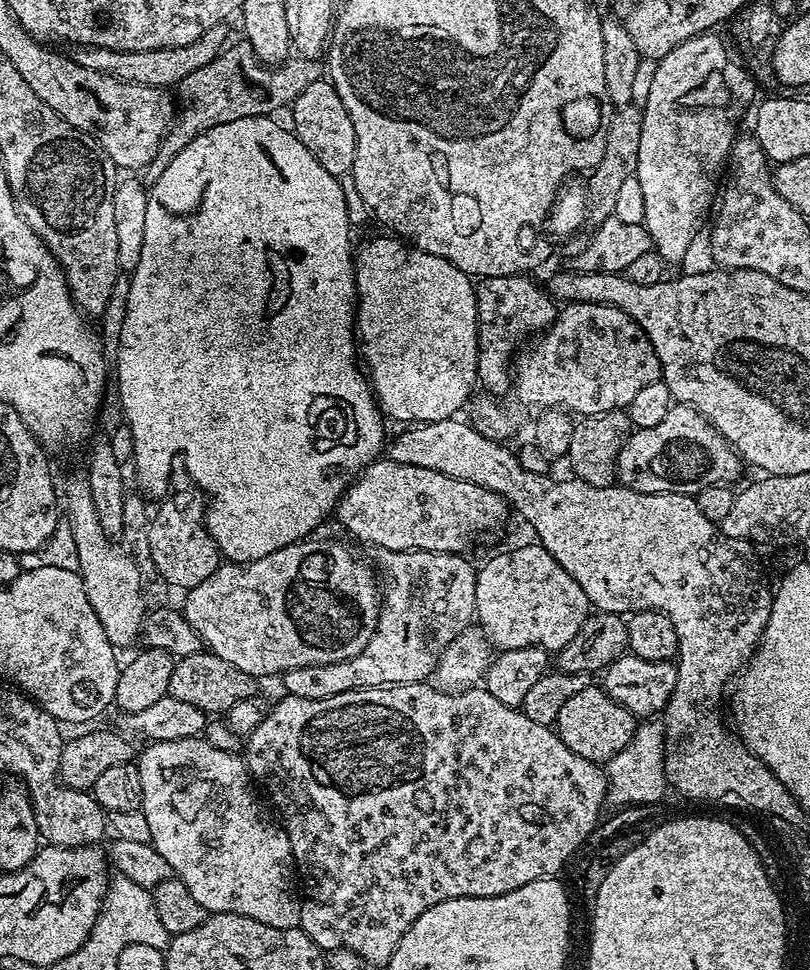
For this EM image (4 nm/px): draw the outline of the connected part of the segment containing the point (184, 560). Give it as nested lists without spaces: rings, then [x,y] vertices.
[[[173,475],[168,495],[155,505],[148,522],[150,555],[154,557],[156,576],[176,588],[187,590],[206,582],[218,570],[222,557],[214,538],[204,524],[206,497],[187,475]]]

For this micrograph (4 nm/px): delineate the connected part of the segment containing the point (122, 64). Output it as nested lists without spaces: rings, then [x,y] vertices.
[[[219,24],[206,30],[202,38],[186,46],[159,48],[158,50],[110,50],[109,48],[80,46],[71,53],[70,58],[78,62],[78,66],[86,66],[86,70],[98,70],[98,74],[113,76],[127,84],[172,90],[182,82],[182,78],[186,78],[186,74],[194,74],[194,70],[202,70],[206,62],[213,60],[222,51],[229,39],[226,29],[224,24]]]

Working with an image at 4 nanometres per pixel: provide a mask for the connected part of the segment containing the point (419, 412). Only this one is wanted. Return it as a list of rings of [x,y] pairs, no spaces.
[[[383,235],[366,241],[361,248],[359,245],[354,256],[356,338],[358,356],[366,369],[368,383],[381,413],[389,421],[401,420],[401,425],[415,426],[453,419],[465,411],[478,384],[476,284],[473,277],[446,262],[446,258],[426,254],[395,235]]]

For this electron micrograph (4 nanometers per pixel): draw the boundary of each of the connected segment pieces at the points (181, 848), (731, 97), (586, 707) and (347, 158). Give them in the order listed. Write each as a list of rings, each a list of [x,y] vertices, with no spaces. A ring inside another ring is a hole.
[[[182,738],[174,742],[162,742],[161,740],[149,743],[148,748],[139,753],[138,767],[142,774],[142,798],[144,807],[142,809],[146,822],[150,825],[151,844],[156,847],[158,854],[170,862],[175,879],[181,880],[194,894],[194,899],[198,901],[208,913],[221,912],[222,914],[238,914],[246,918],[254,918],[266,926],[275,928],[299,928],[300,926],[300,902],[301,893],[298,891],[298,869],[296,859],[292,853],[292,843],[288,837],[288,831],[282,827],[281,821],[266,807],[265,801],[256,797],[258,793],[257,785],[248,772],[248,765],[244,762],[243,755],[227,752],[224,748],[219,748],[216,744],[211,744],[205,738]]]
[[[712,30],[701,32],[699,36],[682,42],[677,48],[670,50],[670,54],[663,56],[658,61],[654,82],[642,105],[642,138],[638,141],[635,175],[638,186],[642,186],[643,226],[650,234],[653,249],[668,266],[678,263],[691,250],[704,219],[705,224],[709,219],[714,208],[714,197],[718,192],[718,178],[725,175],[728,155],[738,135],[736,123],[743,118],[748,107],[748,111],[753,107],[757,99],[758,85],[753,80],[751,71],[732,57],[723,38],[715,36],[716,34]]]
[[[589,686],[586,690],[578,690],[574,698],[566,698],[566,706],[558,710],[558,718],[554,731],[566,742],[578,758],[586,758],[591,764],[607,765],[613,760],[634,738],[638,727],[638,717],[626,706],[614,702],[608,693],[600,686]]]
[[[321,78],[310,82],[302,94],[290,105],[292,121],[290,127],[296,137],[318,158],[324,169],[330,170],[337,178],[347,176],[354,166],[354,122],[350,122],[350,114],[346,114],[346,106],[342,106],[342,98],[338,98],[338,90],[331,80]]]

